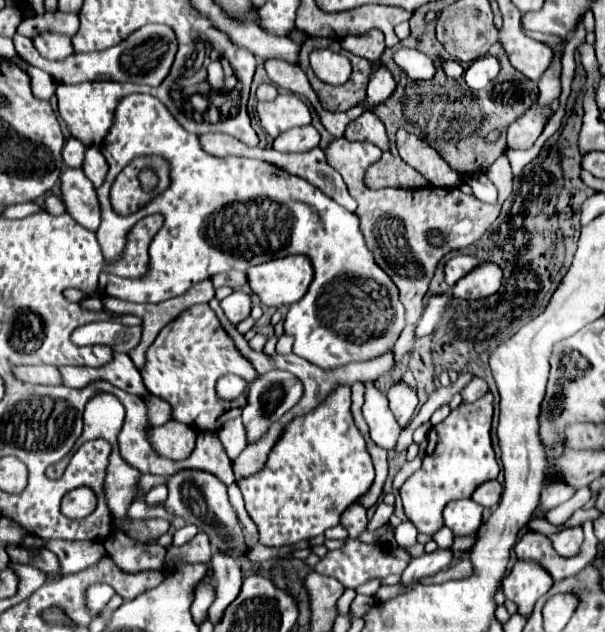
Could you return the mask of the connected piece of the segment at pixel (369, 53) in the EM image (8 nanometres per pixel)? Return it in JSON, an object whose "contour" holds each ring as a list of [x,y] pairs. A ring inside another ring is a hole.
{"contour":[[[373,28],[361,36],[345,36],[341,40],[341,46],[349,52],[353,52],[355,56],[361,56],[373,64],[379,62],[383,50],[385,50],[385,42],[383,42],[383,34],[381,30]]]}

